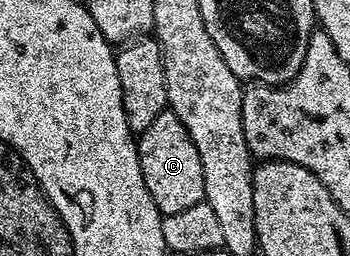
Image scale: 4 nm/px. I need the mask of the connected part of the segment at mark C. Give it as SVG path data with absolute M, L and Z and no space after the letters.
M169 110L160 113L160 117L137 136L136 142L144 185L148 185L148 193L162 216L184 213L184 209L192 209L192 205L205 200L204 165L200 165L200 153L196 153L196 145L192 137L188 137L188 129L180 125L176 113Z

